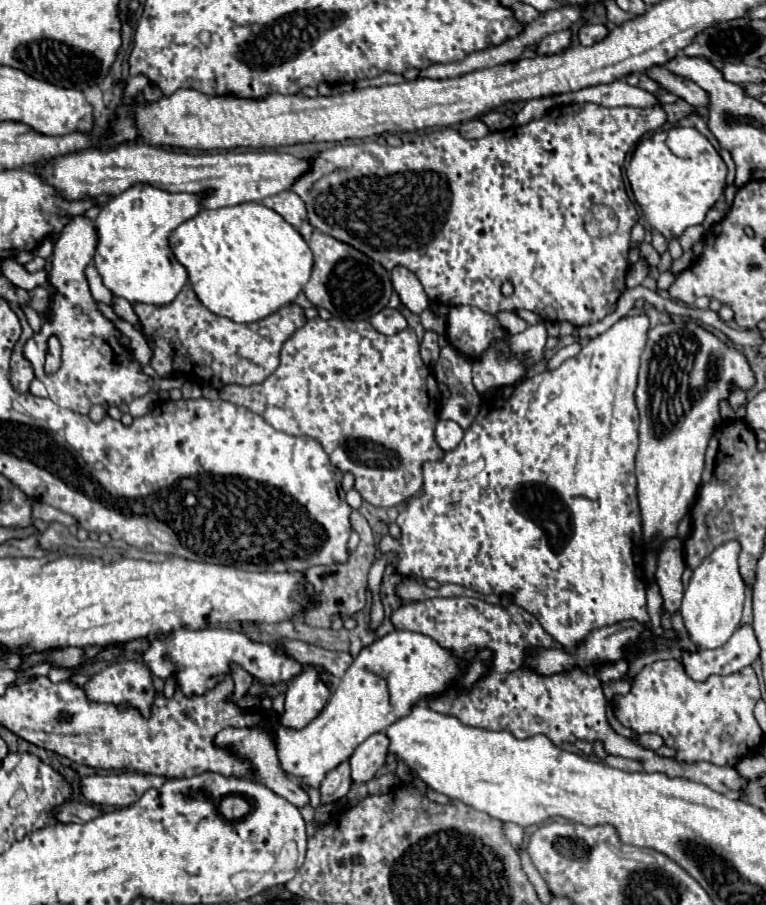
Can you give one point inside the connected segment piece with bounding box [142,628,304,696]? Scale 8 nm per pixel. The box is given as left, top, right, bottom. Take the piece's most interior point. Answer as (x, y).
(201, 657)

